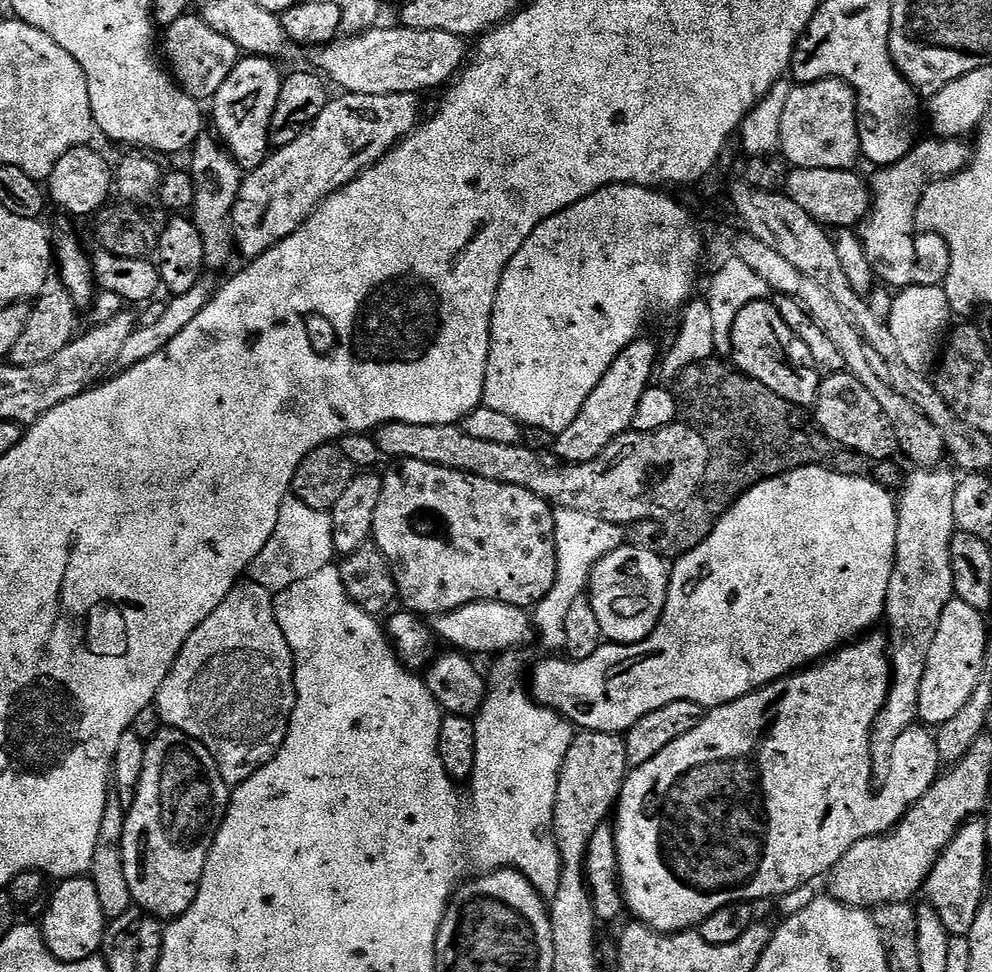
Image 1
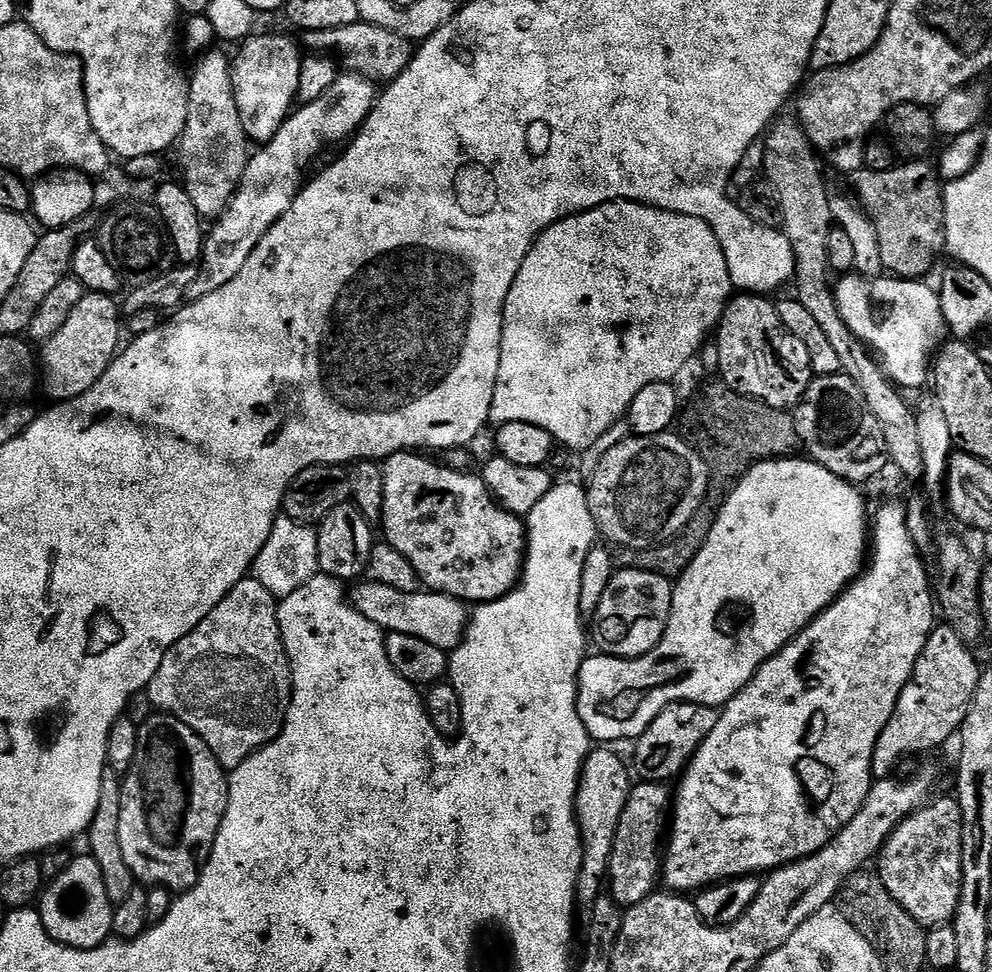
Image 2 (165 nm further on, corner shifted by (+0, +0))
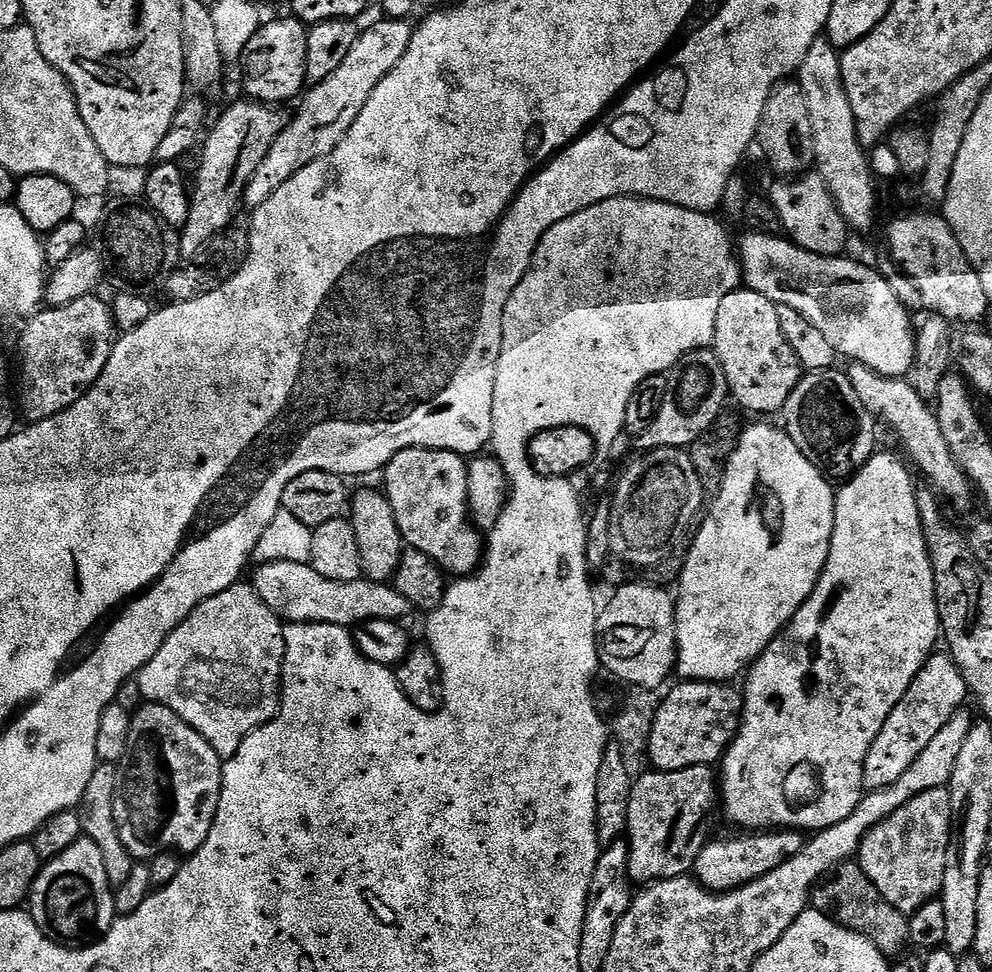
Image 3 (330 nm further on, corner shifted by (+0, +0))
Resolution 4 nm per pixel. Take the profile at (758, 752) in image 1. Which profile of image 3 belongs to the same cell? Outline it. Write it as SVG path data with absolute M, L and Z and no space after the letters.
M884 450L877 451L876 455L871 456L863 466L860 467L859 472L851 477L843 485L844 489L839 489L836 492L836 509L834 510L834 534L830 542L830 554L828 561L824 567L823 574L818 578L818 582L814 586L814 590L810 594L807 602L796 611L796 617L792 619L791 624L776 637L768 643L768 649L762 653L757 659L756 663L747 669L746 677L748 676L748 685L743 685L742 695L744 698L744 713L740 715L740 729L736 732L736 738L728 745L727 752L722 757L722 763L719 765L719 780L718 780L718 800L722 805L722 812L724 808L724 816L732 824L737 824L737 829L740 830L803 830L808 834L815 834L822 828L829 828L838 822L842 822L842 818L850 818L850 814L854 814L854 810L858 806L861 796L864 795L866 789L864 787L864 763L866 762L866 754L870 750L870 746L874 742L874 738L878 738L878 730L882 730L882 726L886 722L886 718L890 718L890 710L894 710L894 706L898 706L898 702L902 702L902 698L906 694L906 690L910 690L910 686L914 682L914 678L922 670L922 666L928 661L929 656L937 651L938 641L942 636L942 629L940 627L940 615L938 614L938 602L936 601L936 591L934 590L934 570L930 562L930 554L928 553L928 543L924 537L922 530L922 518L918 512L918 502L916 501L917 481L912 481L912 476L908 473L908 468L895 456L892 452L884 452Z

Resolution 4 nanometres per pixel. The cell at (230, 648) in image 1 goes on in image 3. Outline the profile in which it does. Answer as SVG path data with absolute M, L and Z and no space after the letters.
M237 582L222 594L206 598L162 642L158 654L146 662L138 674L140 695L149 704L161 704L178 714L216 753L227 758L235 754L238 746L255 728L268 724L280 711L282 677L284 674L284 630L280 617L258 598L256 589L248 582Z

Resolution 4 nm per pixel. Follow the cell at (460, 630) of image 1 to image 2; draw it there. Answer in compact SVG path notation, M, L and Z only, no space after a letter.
M360 582L353 588L356 589L353 592L351 589L350 592L352 607L366 618L370 618L370 622L384 629L385 633L397 632L422 638L423 641L430 642L430 645L440 647L447 654L457 648L464 639L464 631L468 629L470 619L465 601L456 600L453 596L441 592L427 590L407 592L394 590L394 586L382 586L371 582Z

